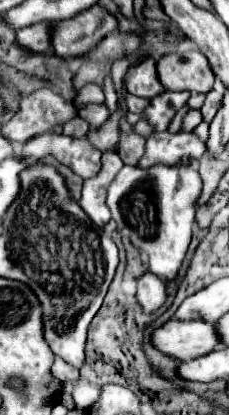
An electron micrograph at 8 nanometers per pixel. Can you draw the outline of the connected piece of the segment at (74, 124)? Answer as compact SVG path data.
M78 114L64 124L66 136L86 136L86 132L88 132L88 122L84 118L80 118Z

